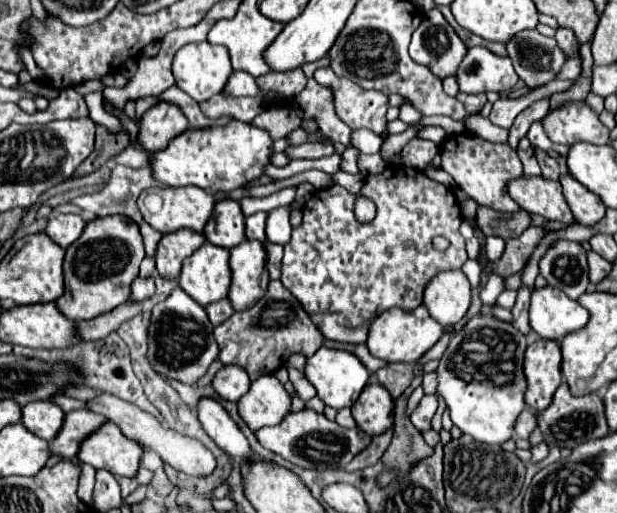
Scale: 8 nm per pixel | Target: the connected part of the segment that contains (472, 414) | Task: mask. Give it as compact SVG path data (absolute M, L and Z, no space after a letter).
M473 314L461 332L453 334L439 358L437 396L445 400L453 424L483 444L503 444L513 436L513 426L525 408L523 354L527 338L509 322L493 314Z

